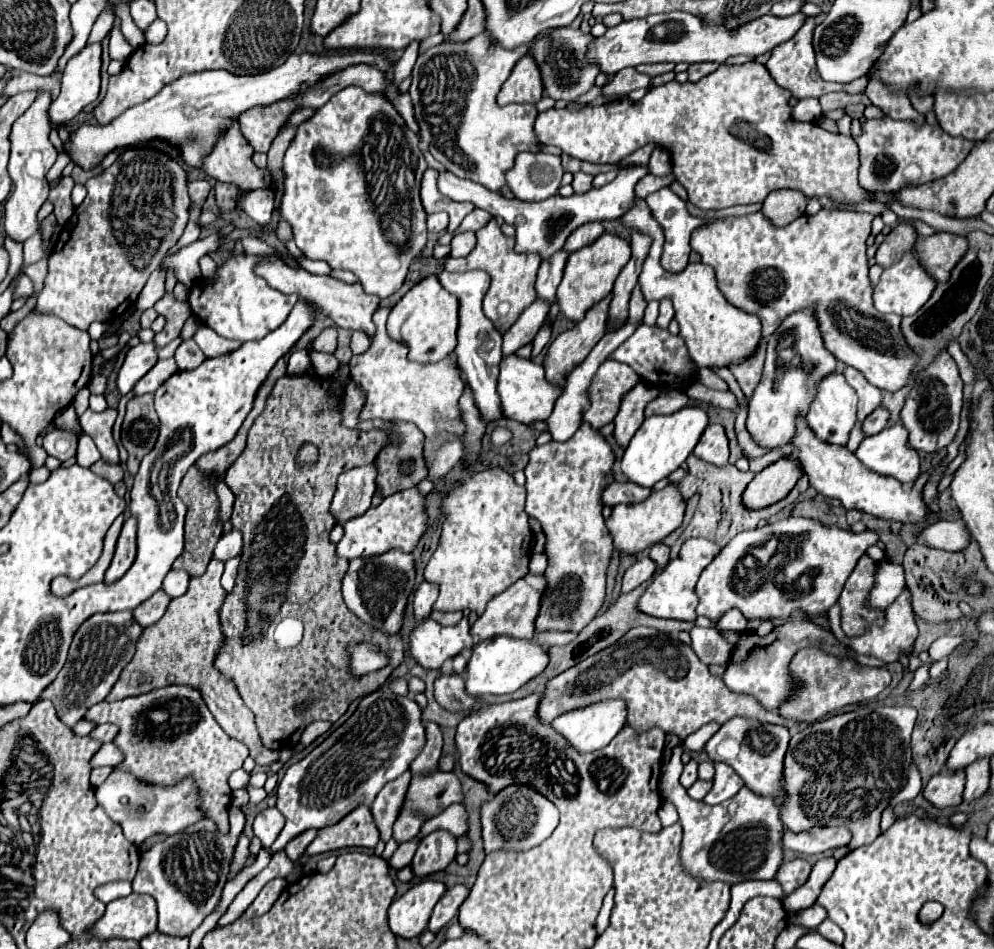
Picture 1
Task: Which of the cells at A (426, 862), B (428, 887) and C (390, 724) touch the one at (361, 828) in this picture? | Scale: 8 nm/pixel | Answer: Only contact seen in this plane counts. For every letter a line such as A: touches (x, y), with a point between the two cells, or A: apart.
A: apart
B: apart
C: touches (344, 816)

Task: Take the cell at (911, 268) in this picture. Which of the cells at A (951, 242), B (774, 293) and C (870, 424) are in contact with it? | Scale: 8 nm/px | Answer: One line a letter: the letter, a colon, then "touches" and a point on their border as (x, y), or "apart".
A: touches (923, 267)
B: touches (878, 310)
C: apart

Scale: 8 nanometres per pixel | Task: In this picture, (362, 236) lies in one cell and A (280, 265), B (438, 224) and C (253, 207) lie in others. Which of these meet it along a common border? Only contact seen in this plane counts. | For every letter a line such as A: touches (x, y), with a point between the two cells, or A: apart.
A: touches (368, 292)
B: touches (425, 223)
C: touches (271, 216)

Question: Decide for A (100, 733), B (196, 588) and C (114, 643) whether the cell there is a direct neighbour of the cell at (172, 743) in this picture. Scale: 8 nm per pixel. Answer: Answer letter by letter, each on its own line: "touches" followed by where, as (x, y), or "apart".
A: touches (110, 723)
B: touches (201, 698)
C: touches (92, 705)

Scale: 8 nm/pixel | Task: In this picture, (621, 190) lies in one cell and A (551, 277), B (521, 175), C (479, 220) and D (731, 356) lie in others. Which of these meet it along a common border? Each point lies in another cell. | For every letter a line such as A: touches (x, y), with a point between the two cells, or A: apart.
A: touches (552, 254)
B: touches (534, 201)
C: touches (485, 210)
D: touches (627, 209)

